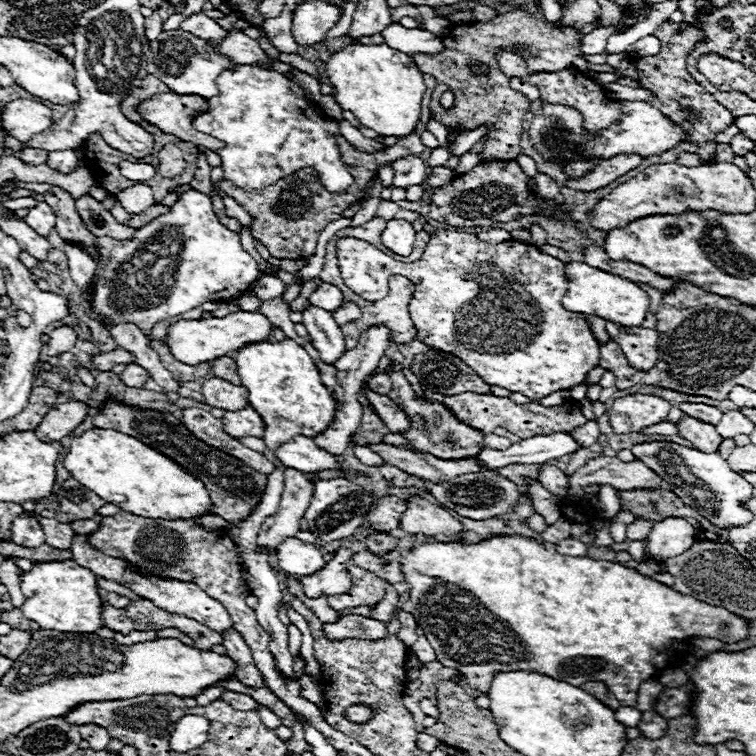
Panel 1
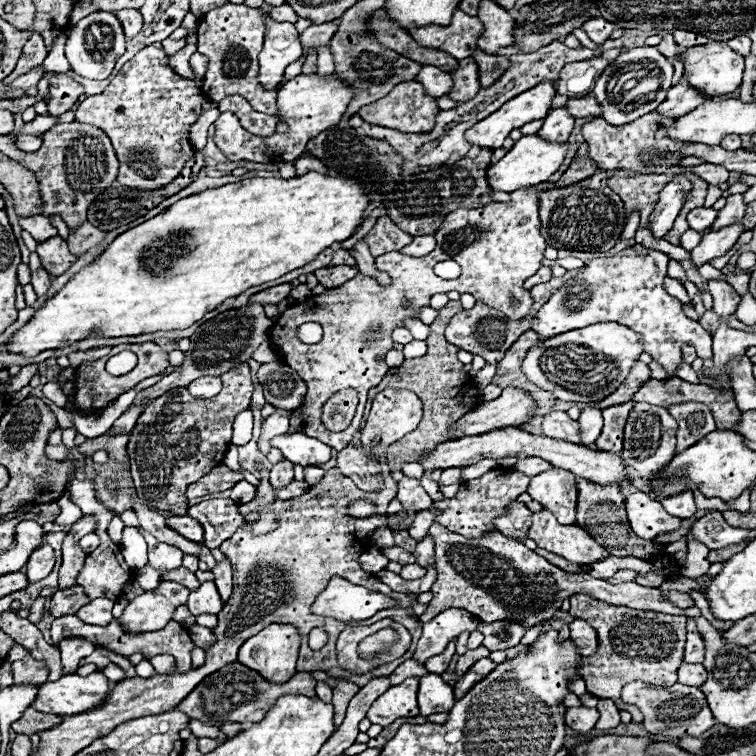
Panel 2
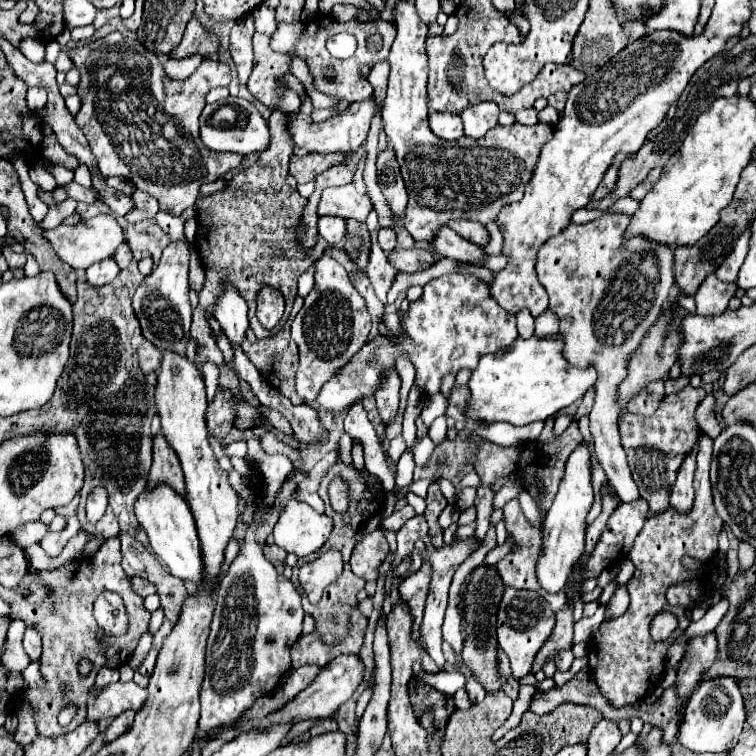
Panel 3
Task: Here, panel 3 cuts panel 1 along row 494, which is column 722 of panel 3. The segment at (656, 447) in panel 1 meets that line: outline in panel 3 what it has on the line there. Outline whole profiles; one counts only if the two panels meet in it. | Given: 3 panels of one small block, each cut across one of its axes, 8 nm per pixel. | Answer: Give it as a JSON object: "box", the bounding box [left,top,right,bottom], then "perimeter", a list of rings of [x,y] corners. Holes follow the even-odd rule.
{"box":[678,678,746,754],"perimeter":[[[732,678],[704,680],[700,688],[692,694],[692,700],[684,706],[684,720],[678,728],[678,742],[682,748],[702,754],[702,752],[728,752],[740,738],[744,728],[746,712],[744,700],[738,700],[738,684]]]}

